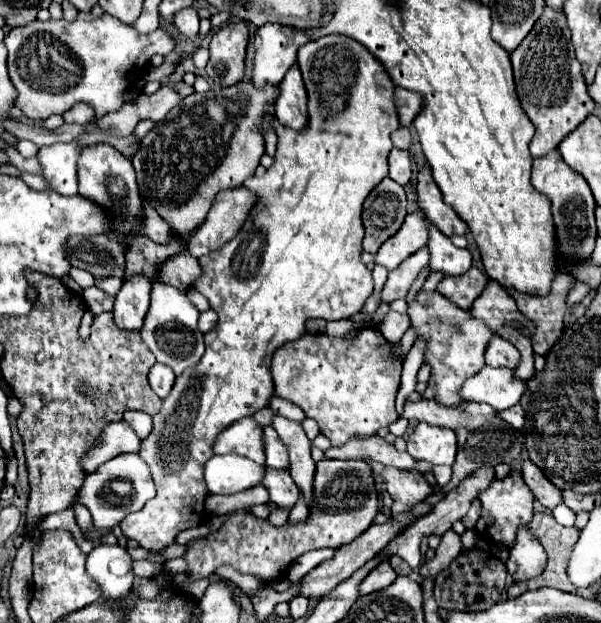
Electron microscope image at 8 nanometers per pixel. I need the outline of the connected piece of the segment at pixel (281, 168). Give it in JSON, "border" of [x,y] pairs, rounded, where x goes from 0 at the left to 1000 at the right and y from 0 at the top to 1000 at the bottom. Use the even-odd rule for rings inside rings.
{"border":[[[544,56],[507,69],[498,79],[494,101],[514,152],[511,204],[488,210],[461,191],[448,194],[464,220],[454,265],[438,284],[421,281],[404,294],[411,307],[424,310],[428,326],[421,335],[431,339],[414,342],[401,371],[371,393],[371,400],[331,416],[338,441],[321,461],[348,480],[364,515],[358,528],[341,535],[341,570],[321,592],[295,605],[285,634],[271,640],[271,657],[255,669],[255,695],[235,708],[231,730],[251,750],[261,795],[245,804],[231,823],[211,827],[201,836],[201,849],[211,865],[225,865],[251,884],[285,875],[295,856],[341,836],[338,807],[348,788],[338,772],[338,746],[354,734],[358,701],[374,685],[444,653],[454,634],[448,596],[454,563],[498,544],[507,535],[507,515],[517,509],[561,515],[594,506],[607,480],[621,470],[617,435],[601,422],[601,387],[607,374],[601,332],[617,303],[644,284],[644,249],[654,236],[647,217],[664,204],[654,172],[657,136],[637,114],[637,104],[601,69],[571,56]],[[551,152],[574,156],[574,175],[567,181],[544,181],[541,156]]]}

